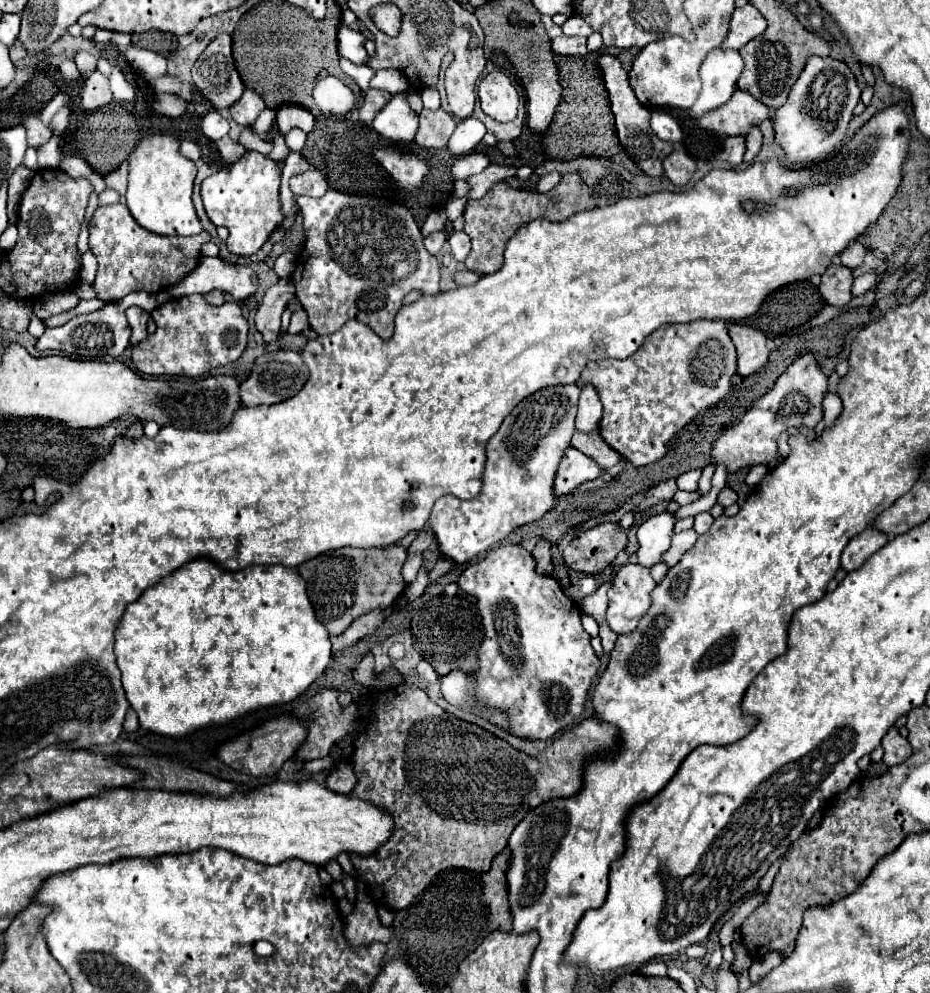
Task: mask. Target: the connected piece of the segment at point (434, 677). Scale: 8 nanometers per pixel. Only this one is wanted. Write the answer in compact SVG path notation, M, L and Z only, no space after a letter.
M423 659L423 661L419 661L419 665L417 665L417 671L419 671L421 679L425 679L425 681L439 681L439 675L435 673L433 665L431 665L431 663L427 663L425 659Z

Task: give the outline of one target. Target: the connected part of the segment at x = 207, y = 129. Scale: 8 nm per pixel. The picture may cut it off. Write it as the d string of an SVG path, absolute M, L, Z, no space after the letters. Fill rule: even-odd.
M211 111L203 117L201 123L201 131L209 137L209 139L221 139L229 133L229 121L225 121L225 117L217 111Z

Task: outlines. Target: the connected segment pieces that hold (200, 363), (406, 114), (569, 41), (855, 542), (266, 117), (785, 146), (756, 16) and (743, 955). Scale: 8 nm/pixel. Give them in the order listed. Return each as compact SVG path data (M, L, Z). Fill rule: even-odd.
M189 295L171 299L165 305L151 311L157 331L149 335L141 345L133 347L133 363L147 375L185 375L197 377L215 367L233 363L241 357L247 345L249 323L241 315L237 303L223 303L211 307L201 295Z
M403 93L393 95L393 99L375 117L373 129L391 143L411 147L419 129L419 115L411 111Z
M555 37L551 39L553 51L559 55L571 55L571 57L583 57L587 55L587 47L585 47L585 37Z
M867 527L863 533L859 533L857 537L853 537L847 543L847 549L841 555L841 567L849 573L859 569L873 553L877 553L885 543L889 541L889 537L885 537L885 533L881 535L877 529Z
M263 109L261 115L257 117L257 121L251 125L251 129L255 133L269 133L273 129L273 121L275 121L275 111L273 109Z
M811 57L807 61L803 73L799 75L799 81L789 91L787 101L779 109L775 109L775 117L773 117L775 141L779 143L779 147L785 153L785 167L797 169L797 167L805 167L805 165L811 165L815 161L833 157L843 147L843 141L847 137L847 125L849 125L849 121L853 117L853 109L859 103L859 97L861 97L861 89L857 87L855 77L853 77L853 73L849 71L849 67L845 63L835 61L831 57ZM825 71L835 71L837 75L843 75L843 79L845 79L845 91L847 91L845 109L841 109L841 121L837 123L837 129L833 129L831 133L827 133L825 129L821 129L821 121L813 121L813 117L809 117L809 113L805 113L805 101L809 97L809 85L815 81L817 75L821 75Z
M747 3L745 7L733 11L731 23L729 23L729 33L719 49L735 49L737 51L745 43L749 43L753 37L761 35L765 31L765 27L767 27L765 17L751 3Z
M739 931L735 933L735 941L733 941L733 949L735 949L735 963L733 963L733 971L735 973L741 973L743 969L749 969L749 965L753 963L753 959L749 957L749 953L747 953L747 949L745 949L745 945L743 945L743 941L741 941L741 935L739 935Z

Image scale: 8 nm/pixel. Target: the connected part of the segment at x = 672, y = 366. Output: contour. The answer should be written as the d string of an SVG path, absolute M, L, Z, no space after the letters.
M691 321L683 325L663 325L651 333L645 343L627 359L599 359L589 361L581 373L581 383L591 383L603 403L603 417L599 423L601 437L629 459L635 467L649 465L661 459L669 451L669 441L681 431L685 423L691 423L703 409L717 405L731 393L731 379L735 375L735 347L723 321Z

